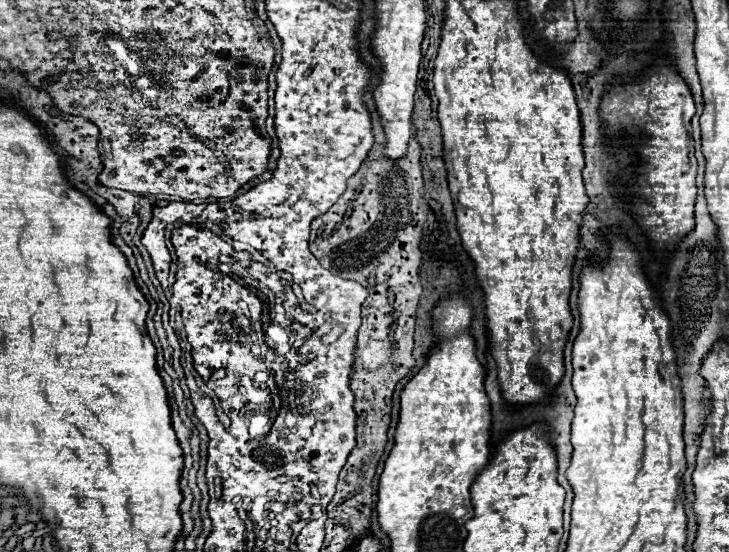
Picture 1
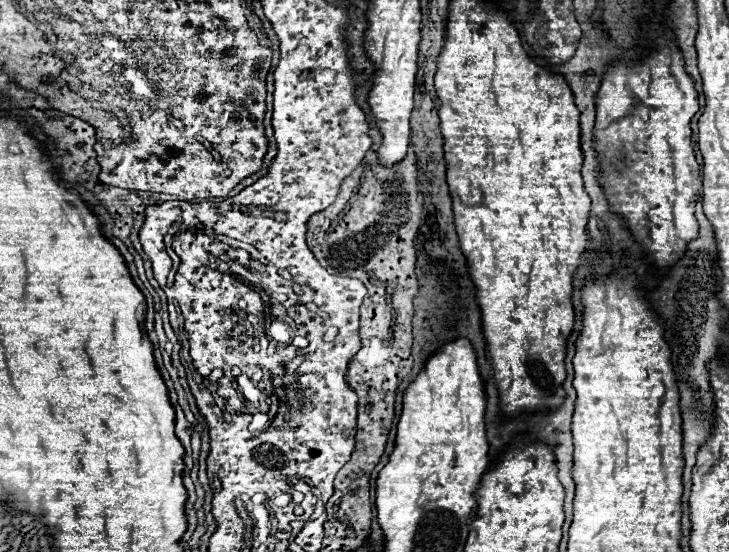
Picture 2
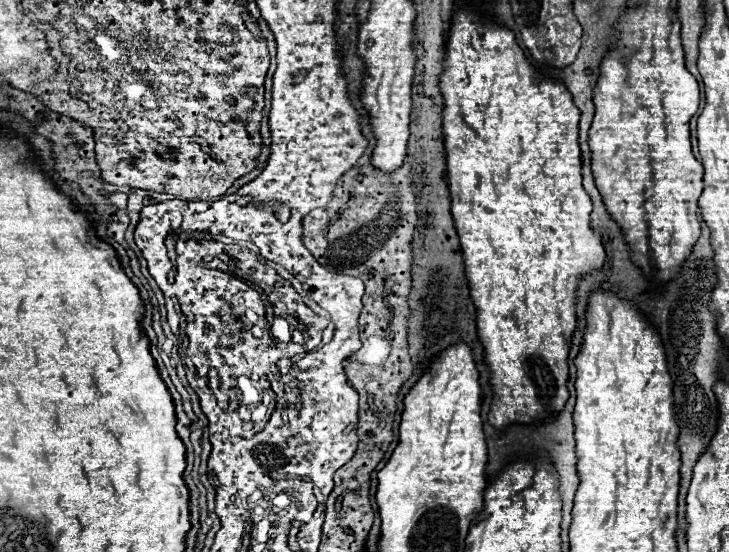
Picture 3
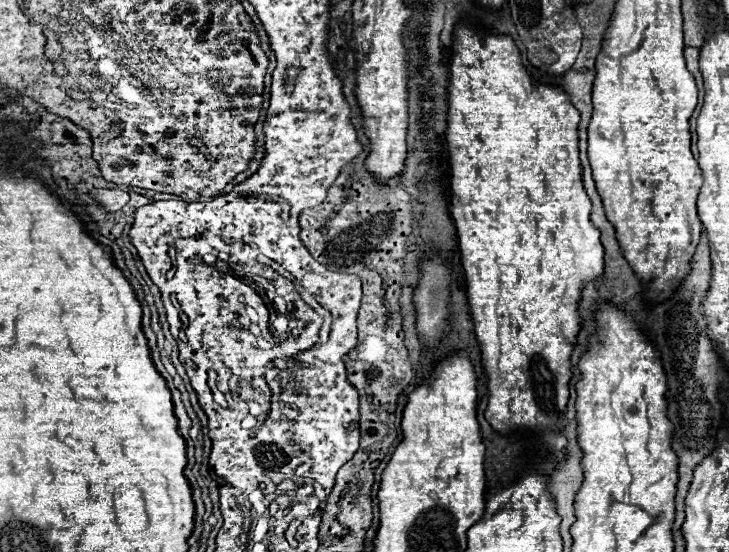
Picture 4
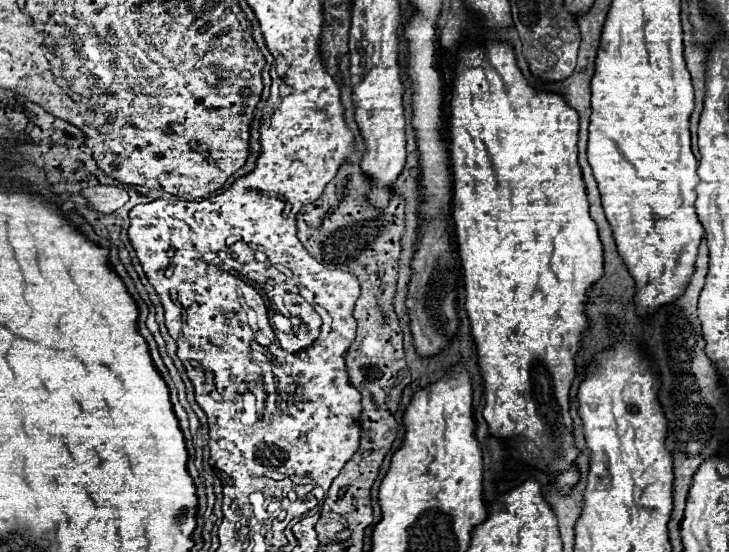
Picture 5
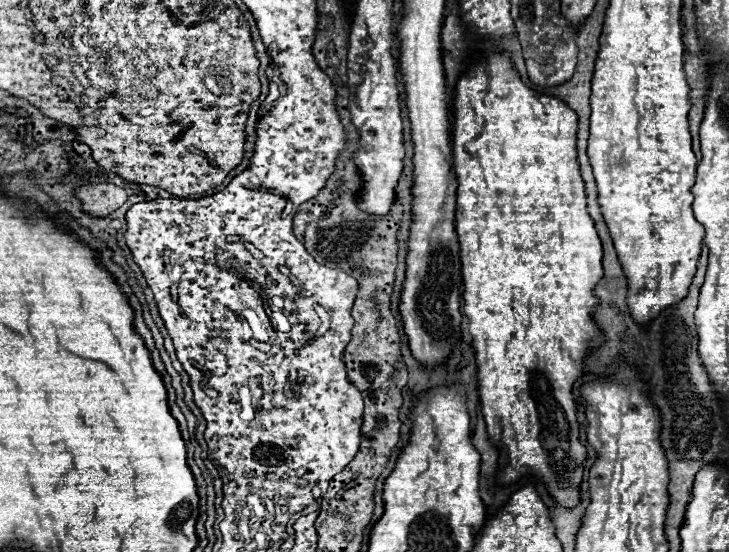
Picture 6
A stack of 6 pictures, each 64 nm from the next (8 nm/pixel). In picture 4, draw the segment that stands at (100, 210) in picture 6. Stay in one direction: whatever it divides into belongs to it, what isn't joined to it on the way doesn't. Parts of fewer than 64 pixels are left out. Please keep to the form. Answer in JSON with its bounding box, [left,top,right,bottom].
[90,188,128,212]

